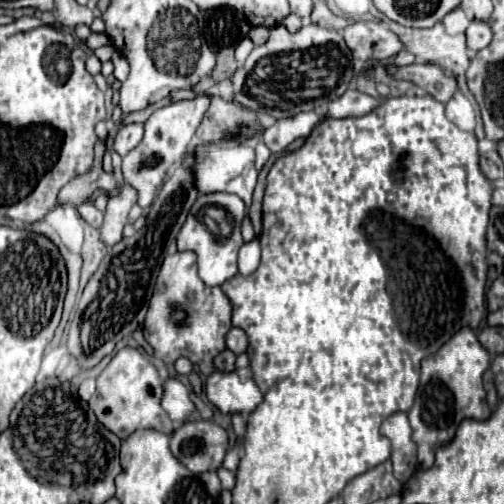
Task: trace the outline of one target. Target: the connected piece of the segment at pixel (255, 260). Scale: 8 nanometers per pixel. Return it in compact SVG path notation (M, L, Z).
M253 239L251 243L245 243L239 251L239 273L241 275L251 275L261 261L261 249L259 249L259 241Z

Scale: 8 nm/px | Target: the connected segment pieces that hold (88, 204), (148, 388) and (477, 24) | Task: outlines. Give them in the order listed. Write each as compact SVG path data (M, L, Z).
M87 199L85 203L81 203L81 205L79 205L79 213L81 213L81 217L83 217L87 223L91 223L93 227L101 227L101 223L103 223L103 213L95 207L93 199Z
M123 347L97 377L97 393L89 401L89 407L93 409L97 421L101 421L119 439L129 437L129 433L135 433L137 429L157 429L159 433L171 435L173 423L161 409L161 397L163 379L159 377L155 365L141 351Z
M471 21L465 35L467 35L467 47L471 53L477 53L479 49L487 47L491 43L491 37L493 37L487 21Z

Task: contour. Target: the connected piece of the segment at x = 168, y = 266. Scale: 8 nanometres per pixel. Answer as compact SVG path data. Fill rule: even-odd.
M191 251L167 255L161 265L143 325L145 339L153 347L155 357L163 359L165 363L175 363L179 357L187 357L191 363L197 363L201 373L209 375L213 371L213 357L225 349L225 335L229 333L229 329L231 303L221 287L207 287L199 279L195 255ZM173 303L185 307L187 311L187 323L183 327L173 325L173 321L169 319L169 309Z

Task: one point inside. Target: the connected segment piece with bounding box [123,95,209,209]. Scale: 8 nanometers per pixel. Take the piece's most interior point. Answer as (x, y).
(168, 132)

